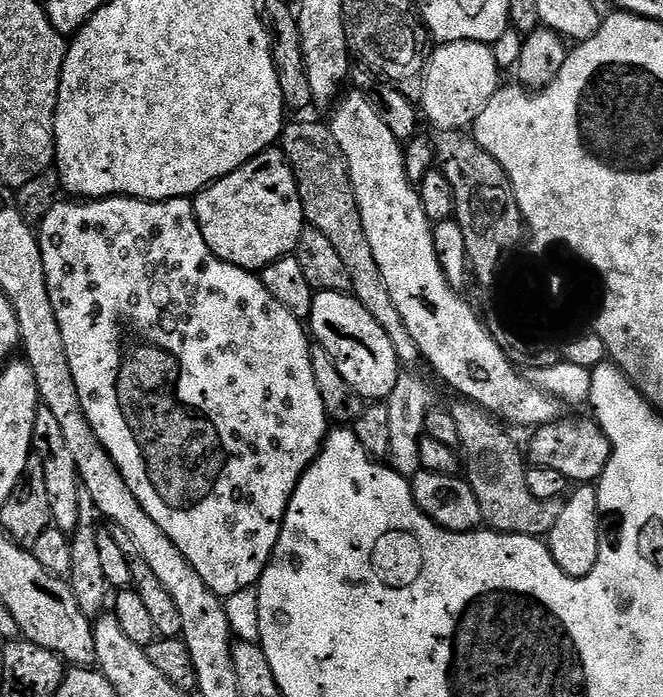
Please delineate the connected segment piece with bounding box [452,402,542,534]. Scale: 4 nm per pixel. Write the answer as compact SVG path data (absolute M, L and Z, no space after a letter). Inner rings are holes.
M459 403L452 408L452 424L460 439L462 472L478 500L481 521L498 532L531 533L542 504L534 498L534 494L530 494L530 490L526 490L526 460L521 449L520 452L516 449L515 442L508 437L509 429L492 413L484 411L479 404Z

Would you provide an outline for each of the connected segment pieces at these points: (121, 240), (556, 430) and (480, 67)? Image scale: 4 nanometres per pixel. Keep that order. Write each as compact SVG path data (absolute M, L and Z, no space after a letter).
M106 196L102 200L64 198L52 207L50 214L46 214L44 220L40 221L38 239L42 254L42 266L46 270L46 286L50 290L50 302L54 306L54 318L58 318L58 330L62 330L62 342L66 345L66 358L70 358L70 374L74 374L74 386L78 386L78 398L82 402L82 410L86 414L94 434L98 434L102 446L110 454L110 458L114 458L122 478L126 478L126 486L130 486L134 498L138 498L138 502L142 502L142 510L146 510L146 514L150 514L150 518L154 518L154 522L158 522L158 526L162 526L162 534L166 534L166 538L170 538L170 542L174 542L174 546L178 546L178 550L182 550L186 562L190 562L190 566L194 566L194 570L198 570L198 578L202 578L202 582L206 582L206 586L213 594L225 598L237 594L243 588L259 585L260 575L268 565L274 546L278 542L278 534L282 530L282 522L284 521L284 512L288 508L292 491L298 486L300 475L312 465L317 452L320 451L321 444L324 442L324 437L330 431L330 417L328 411L324 409L322 394L318 394L318 382L314 382L313 345L310 343L310 336L305 325L298 318L294 318L294 314L290 314L290 310L286 310L286 306L281 306L272 297L270 290L266 290L266 286L260 281L257 273L234 266L213 254L210 246L206 246L206 238L202 238L202 230L196 221L193 201L188 198L154 201L135 200L132 196Z
M576 416L573 420L555 418L546 424L539 425L533 431L536 433L528 440L527 459L535 466L546 466L550 470L558 470L558 474L562 474L568 482L599 480L612 453L612 443L608 441L595 419L585 416Z
M473 40L441 43L433 52L431 49L422 73L424 85L420 88L418 104L422 109L423 119L425 116L436 130L446 132L464 130L475 125L486 102L490 102L490 98L494 98L494 94L502 87L500 75L502 69L496 63L489 45Z

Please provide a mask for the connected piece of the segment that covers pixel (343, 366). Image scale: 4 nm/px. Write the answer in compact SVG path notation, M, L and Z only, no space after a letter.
M320 290L312 297L310 332L315 343L330 354L338 374L368 402L384 402L402 373L394 342L386 338L386 330L374 322L374 314L362 306L355 296L344 290Z

